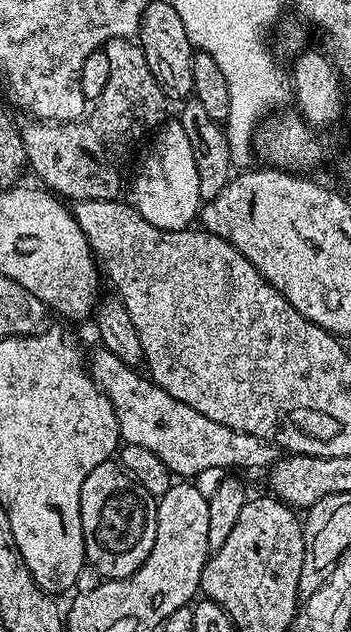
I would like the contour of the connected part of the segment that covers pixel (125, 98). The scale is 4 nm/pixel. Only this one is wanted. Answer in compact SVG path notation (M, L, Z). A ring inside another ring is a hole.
M121 38L119 40L109 40L106 45L106 53L108 52L108 77L104 80L104 89L100 92L100 97L96 100L96 105L91 105L90 111L83 118L74 120L71 122L45 122L37 120L35 118L29 119L29 124L21 123L19 125L20 137L24 143L24 149L28 155L28 164L30 168L40 175L39 183L43 185L48 192L55 194L57 197L63 198L68 202L75 202L78 200L114 200L121 195L120 191L125 191L126 188L126 176L124 180L124 171L128 168L128 159L132 156L132 151L136 148L136 143L149 134L155 133L159 129L160 125L165 123L166 115L164 116L164 104L166 105L166 97L162 89L160 89L160 83L154 78L154 74L150 70L150 66L146 62L144 57L144 51L140 48L139 43L132 38Z

